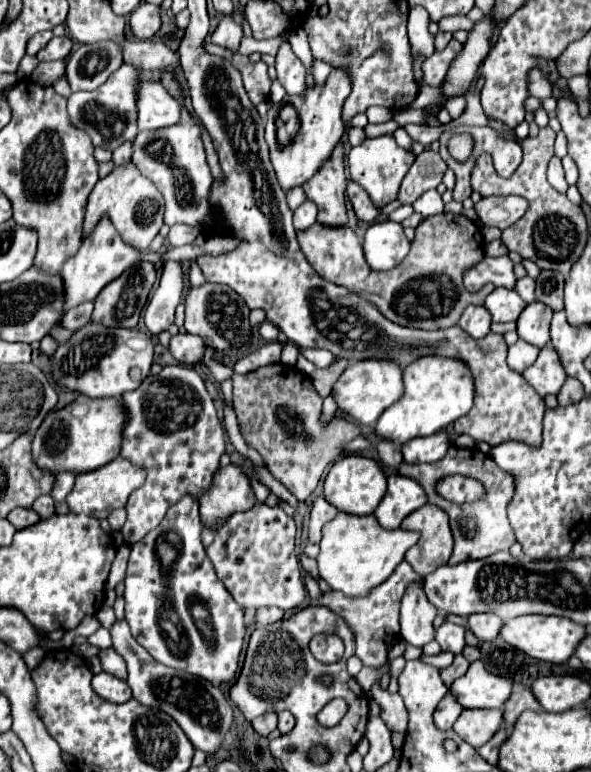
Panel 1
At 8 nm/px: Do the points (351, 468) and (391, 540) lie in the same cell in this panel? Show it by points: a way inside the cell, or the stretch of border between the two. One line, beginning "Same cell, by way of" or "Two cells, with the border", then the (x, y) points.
Two cells, with the border (340, 512), (360, 516), (374, 514)

